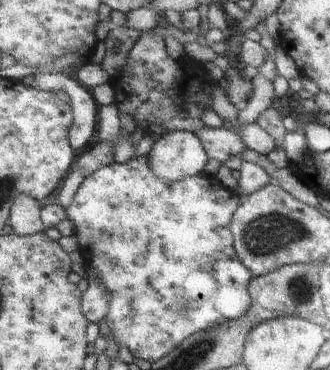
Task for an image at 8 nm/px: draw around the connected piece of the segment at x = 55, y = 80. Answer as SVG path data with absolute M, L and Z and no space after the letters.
M29 74L20 81L25 86L43 92L65 92L71 100L74 110L74 125L70 130L70 144L75 150L87 148L95 130L97 130L97 104L91 95L74 75L66 74Z

